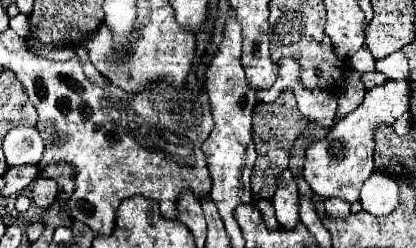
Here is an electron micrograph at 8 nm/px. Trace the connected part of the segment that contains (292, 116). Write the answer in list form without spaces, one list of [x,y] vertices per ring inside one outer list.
[[[285,89],[277,101],[269,103],[269,105],[257,105],[253,111],[253,143],[257,149],[257,161],[253,167],[253,175],[251,175],[251,189],[255,195],[273,197],[273,191],[277,187],[277,179],[281,175],[281,171],[287,169],[289,163],[289,151],[295,143],[295,139],[301,135],[301,131],[307,127],[307,119],[301,115],[301,111],[297,109],[297,101],[291,89]]]

